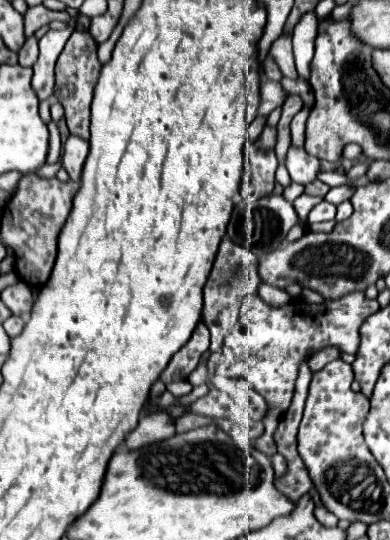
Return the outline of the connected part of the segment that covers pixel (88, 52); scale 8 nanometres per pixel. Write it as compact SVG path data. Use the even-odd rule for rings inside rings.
M74 30L72 36L68 38L58 62L56 62L56 88L54 88L54 96L58 98L58 102L64 106L66 110L66 122L68 122L68 130L70 134L80 136L82 140L88 140L90 132L90 104L92 104L92 96L94 96L94 86L96 80L100 76L100 62L96 58L96 42L92 40L92 36L88 32L78 32Z

